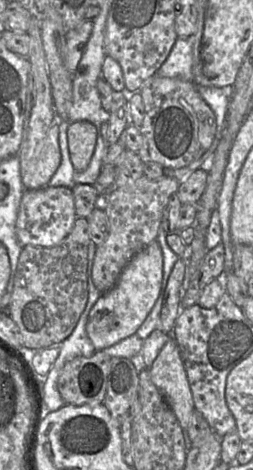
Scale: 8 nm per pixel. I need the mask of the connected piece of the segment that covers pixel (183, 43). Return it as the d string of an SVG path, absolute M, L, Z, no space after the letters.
M177 39L168 58L154 75L155 77L179 78L194 82L192 71L193 48L190 39Z

